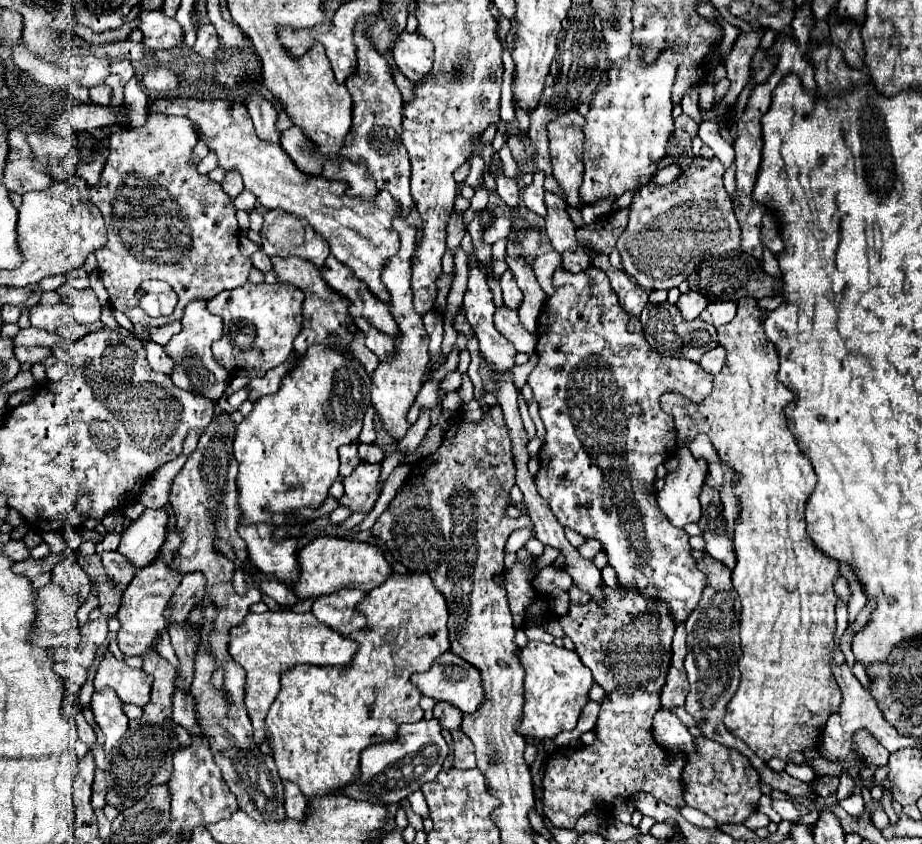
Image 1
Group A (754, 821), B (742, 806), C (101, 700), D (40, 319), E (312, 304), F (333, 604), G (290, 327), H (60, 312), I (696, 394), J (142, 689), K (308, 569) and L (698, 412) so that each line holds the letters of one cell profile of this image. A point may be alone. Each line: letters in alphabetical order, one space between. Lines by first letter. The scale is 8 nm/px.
A
B
C
D H
E
F
G
I
J
K
L

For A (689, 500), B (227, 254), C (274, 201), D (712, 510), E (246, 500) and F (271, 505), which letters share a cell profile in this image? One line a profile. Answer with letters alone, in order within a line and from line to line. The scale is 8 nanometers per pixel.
A
B
C
D
E F

